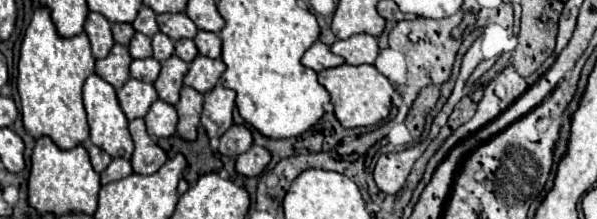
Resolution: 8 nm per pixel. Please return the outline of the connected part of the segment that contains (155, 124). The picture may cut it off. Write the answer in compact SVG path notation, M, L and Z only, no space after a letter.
M155 101L149 109L149 113L145 115L145 125L147 125L147 133L155 139L171 137L175 133L175 125L177 125L175 107L165 101Z

